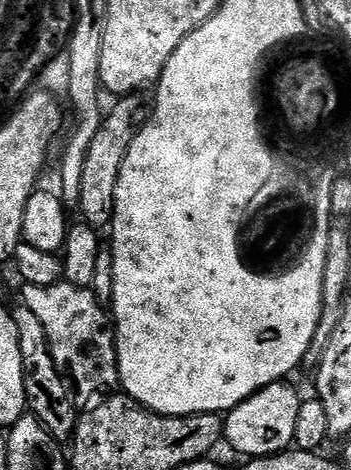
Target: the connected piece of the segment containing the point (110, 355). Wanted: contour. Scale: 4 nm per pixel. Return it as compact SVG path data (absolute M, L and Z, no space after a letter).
M64 281L55 285L26 283L20 289L22 290L20 302L27 309L31 309L31 313L35 313L39 325L43 325L43 333L47 333L47 345L51 349L55 369L61 380L65 382L65 388L69 390L74 404L89 405L98 397L114 394L121 386L117 364L117 341L110 316L106 308L95 297L93 290L87 287L76 287Z

